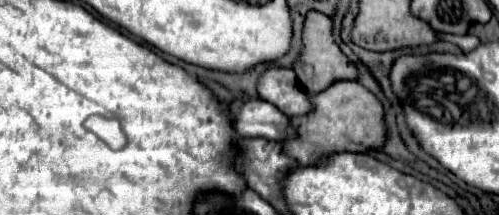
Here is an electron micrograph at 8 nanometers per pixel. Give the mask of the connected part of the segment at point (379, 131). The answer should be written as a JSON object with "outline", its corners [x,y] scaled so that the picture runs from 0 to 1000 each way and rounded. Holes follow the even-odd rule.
{"outline":[[[679,377],[659,414],[651,414],[647,433],[623,442],[623,479],[631,498],[627,526],[607,544],[583,544],[583,572],[595,600],[599,647],[583,647],[567,665],[575,721],[595,740],[603,767],[635,767],[643,740],[655,740],[687,702],[703,702],[703,712],[760,702],[776,665],[768,488],[723,386]],[[743,488],[747,488],[747,553],[743,553]]]}

